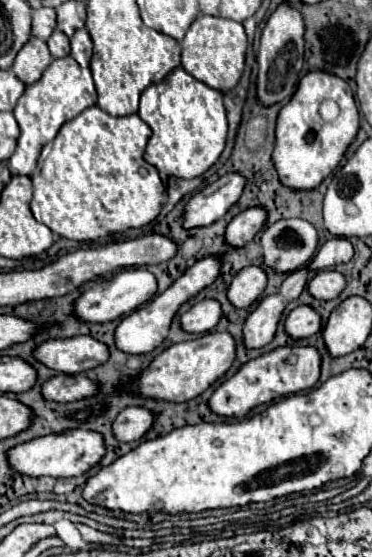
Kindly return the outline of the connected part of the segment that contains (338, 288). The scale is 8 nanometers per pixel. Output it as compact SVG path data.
M317 271L317 275L307 283L307 291L319 299L329 301L335 299L345 287L345 277L337 271Z

